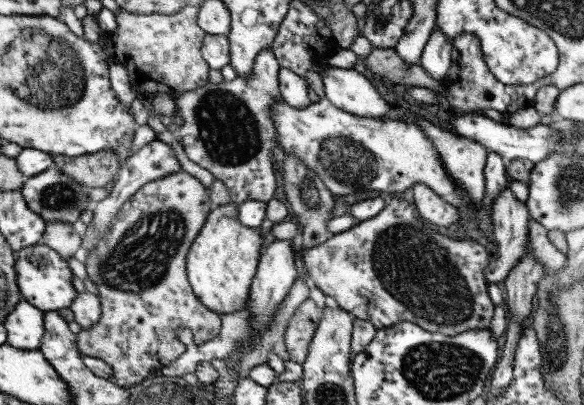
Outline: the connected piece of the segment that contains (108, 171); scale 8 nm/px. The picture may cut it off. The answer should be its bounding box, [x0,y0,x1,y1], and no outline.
[50,149,118,187]

